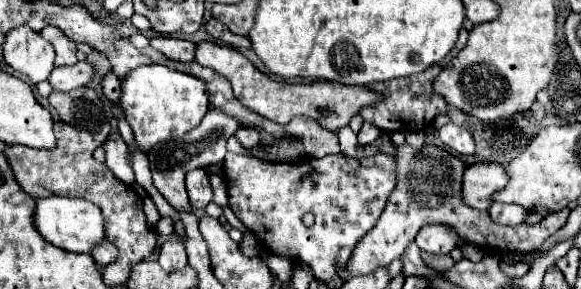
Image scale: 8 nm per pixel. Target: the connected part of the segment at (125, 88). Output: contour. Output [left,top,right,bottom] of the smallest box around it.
[120,65,208,153]

